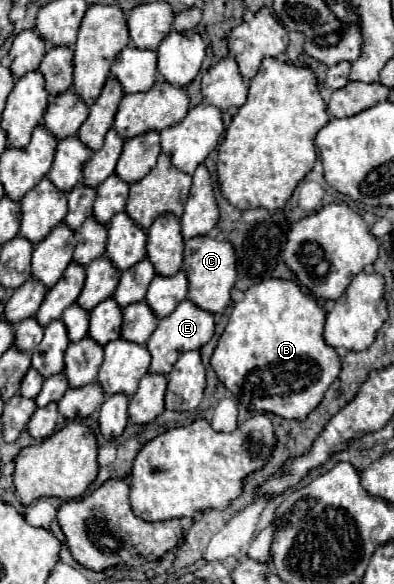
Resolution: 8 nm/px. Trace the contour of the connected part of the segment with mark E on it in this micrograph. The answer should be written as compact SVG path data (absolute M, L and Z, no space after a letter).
M189 299L181 301L181 303L177 305L177 309L175 309L171 315L167 315L167 317L163 317L163 319L159 321L157 329L153 331L153 335L151 335L149 341L147 341L147 349L149 349L151 357L153 357L149 371L151 371L151 373L163 373L163 375L167 375L167 373L173 369L177 357L179 357L183 351L201 349L201 347L213 337L213 333L215 333L215 319L213 319L213 315L211 315L209 311L199 309L199 307L197 307L195 303L191 303Z

